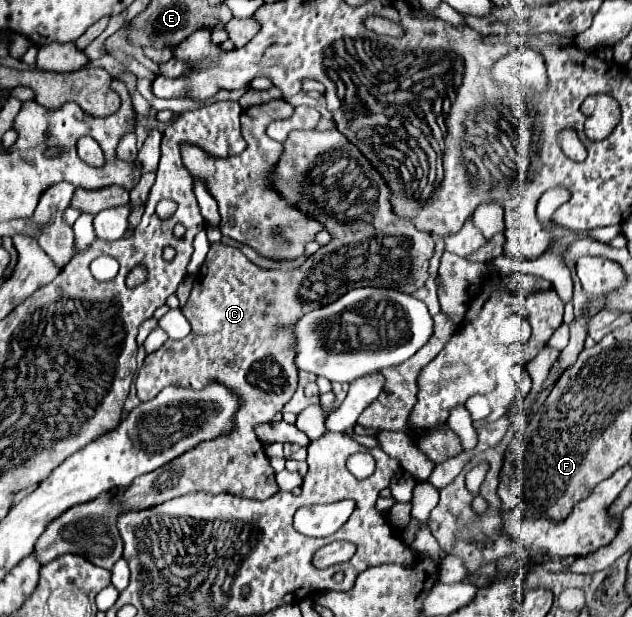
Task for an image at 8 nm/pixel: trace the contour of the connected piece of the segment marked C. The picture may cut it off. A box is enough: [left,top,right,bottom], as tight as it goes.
[34,129,434,569]

